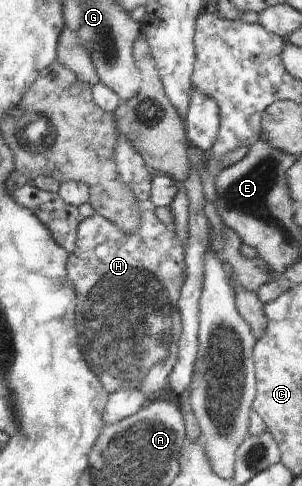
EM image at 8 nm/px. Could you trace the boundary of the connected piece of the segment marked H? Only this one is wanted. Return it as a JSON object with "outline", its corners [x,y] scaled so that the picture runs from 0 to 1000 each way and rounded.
{"outline":[[[391,280],[381,329],[394,366],[437,387],[460,414],[460,473],[447,481],[417,481],[325,440],[281,449],[258,461],[248,510],[238,521],[222,523],[222,564],[258,609],[255,704],[301,761],[328,776],[361,811],[457,798],[490,813],[483,805],[530,805],[543,788],[560,788],[560,765],[586,745],[579,710],[593,706],[599,687],[599,648],[586,623],[616,570],[613,512],[579,475],[563,473],[517,447],[517,424],[497,414],[510,356],[411,280]]]}

